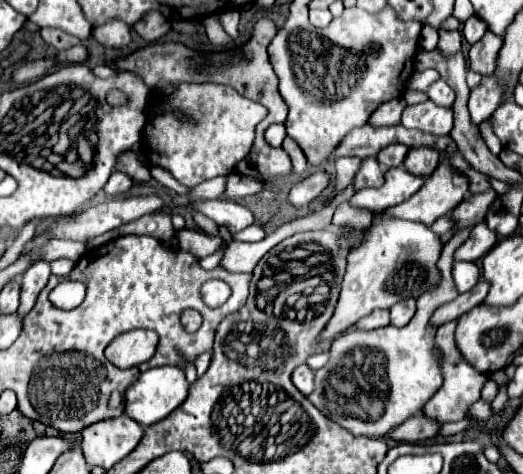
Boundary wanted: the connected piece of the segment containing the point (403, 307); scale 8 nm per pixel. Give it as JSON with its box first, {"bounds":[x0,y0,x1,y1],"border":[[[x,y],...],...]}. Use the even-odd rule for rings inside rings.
{"bounds":[391,298,415,326],"border":[[[409,298],[409,302],[399,302],[391,308],[391,324],[393,326],[405,326],[415,314],[415,300]]]}

